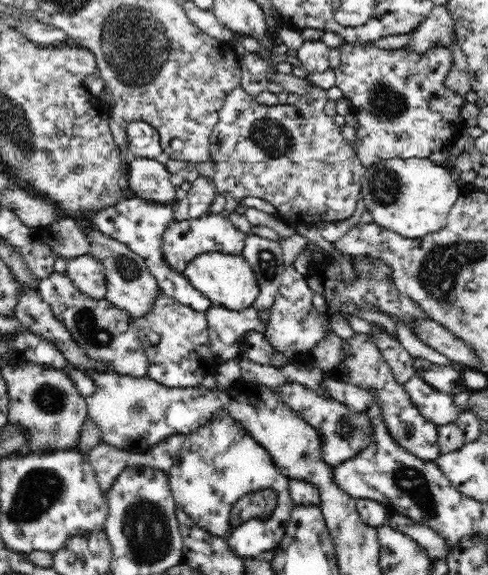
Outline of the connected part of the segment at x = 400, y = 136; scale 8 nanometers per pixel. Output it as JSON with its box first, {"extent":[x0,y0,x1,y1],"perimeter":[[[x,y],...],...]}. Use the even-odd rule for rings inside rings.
{"extent":[336,42,466,166],"perimeter":[[[367,42],[367,44],[353,44],[344,43],[338,47],[341,60],[339,68],[336,68],[336,86],[340,88],[344,94],[344,98],[351,102],[353,107],[353,114],[357,118],[359,127],[355,130],[355,140],[351,143],[353,149],[355,149],[356,157],[366,166],[374,165],[377,160],[389,160],[392,158],[427,158],[431,152],[439,152],[445,145],[451,142],[454,134],[459,133],[463,129],[462,117],[459,114],[461,107],[466,103],[464,95],[461,95],[454,90],[451,90],[446,84],[446,78],[449,74],[451,67],[453,66],[453,54],[450,48],[444,48],[443,46],[437,46],[437,48],[431,48],[427,50],[427,54],[418,54],[413,50],[381,50],[381,48],[375,48],[373,42]]]}

